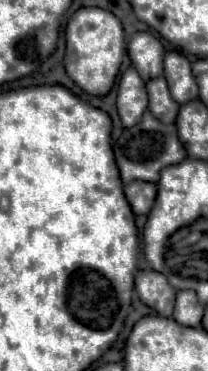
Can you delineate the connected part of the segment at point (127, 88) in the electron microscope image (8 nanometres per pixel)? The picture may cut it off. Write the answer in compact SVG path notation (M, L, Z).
M128 68L118 84L118 114L126 128L140 122L142 112L148 108L148 96L146 96L146 84L138 76L134 68Z

